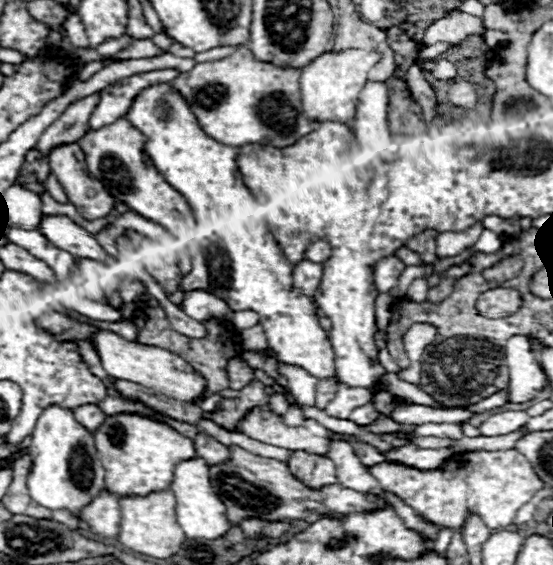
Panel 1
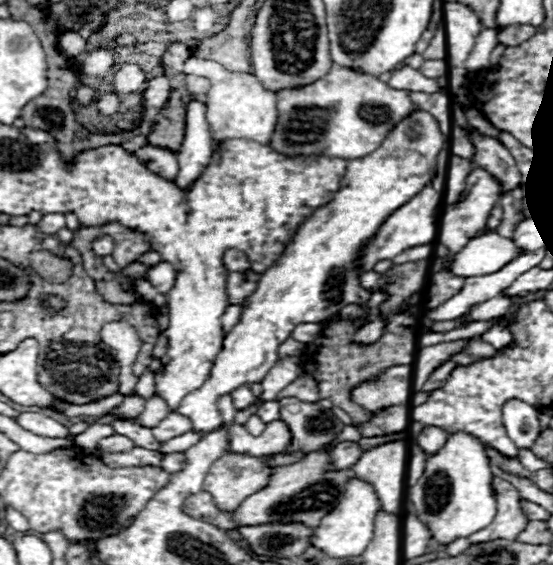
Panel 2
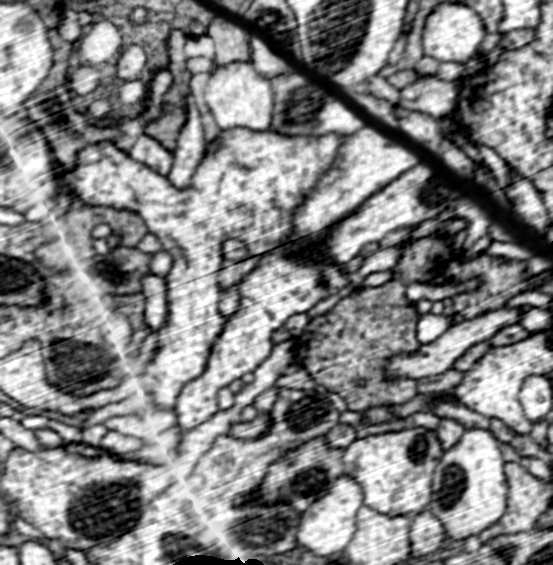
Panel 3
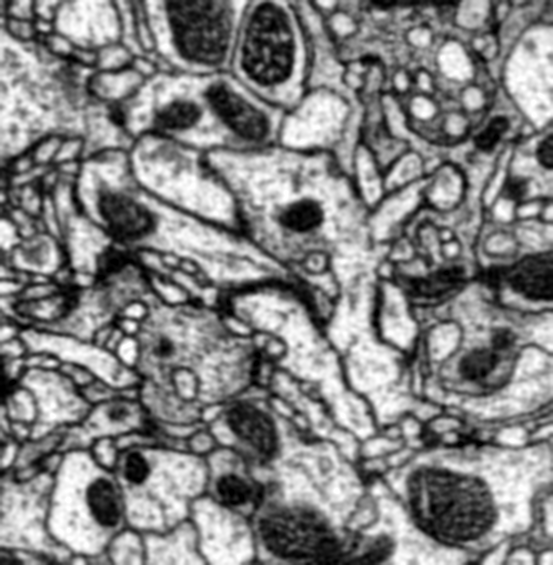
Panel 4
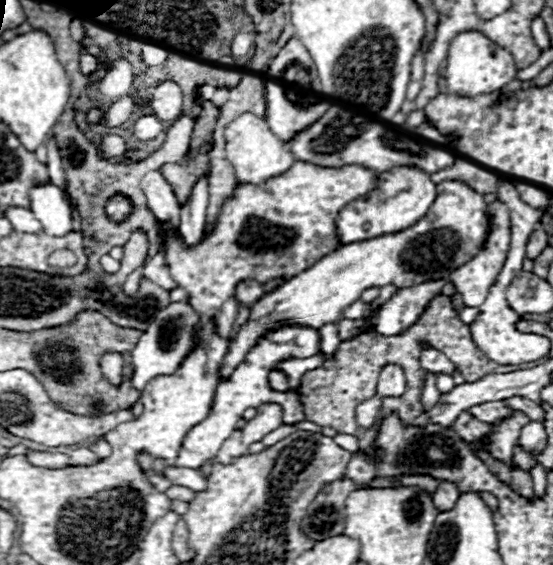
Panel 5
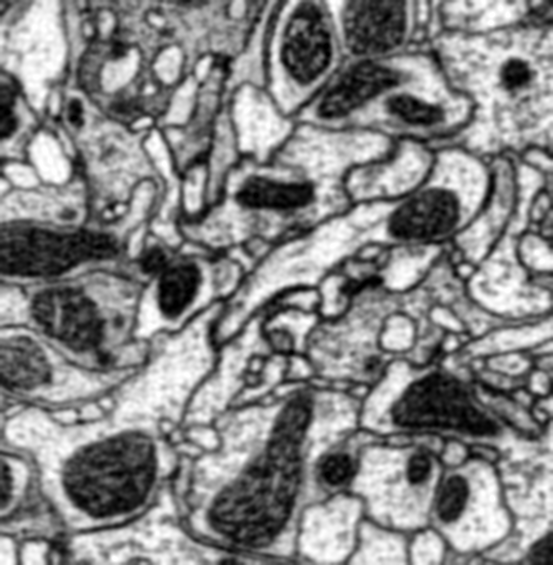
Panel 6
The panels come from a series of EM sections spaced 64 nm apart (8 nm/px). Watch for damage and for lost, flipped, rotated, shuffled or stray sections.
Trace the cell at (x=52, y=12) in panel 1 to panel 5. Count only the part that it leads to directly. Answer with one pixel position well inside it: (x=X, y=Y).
(x=544, y=78)

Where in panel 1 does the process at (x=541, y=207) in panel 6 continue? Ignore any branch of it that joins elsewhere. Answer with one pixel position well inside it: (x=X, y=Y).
(x=70, y=127)

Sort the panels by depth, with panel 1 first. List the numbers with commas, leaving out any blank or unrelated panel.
1, 2, 3, 4, 5, 6

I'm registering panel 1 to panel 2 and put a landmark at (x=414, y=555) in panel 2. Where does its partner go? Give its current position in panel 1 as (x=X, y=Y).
(x=100, y=537)

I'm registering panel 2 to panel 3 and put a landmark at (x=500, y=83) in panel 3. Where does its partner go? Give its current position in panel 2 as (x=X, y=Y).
(x=504, y=73)

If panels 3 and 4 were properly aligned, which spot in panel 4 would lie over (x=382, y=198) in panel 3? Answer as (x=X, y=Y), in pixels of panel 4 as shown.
(x=176, y=218)

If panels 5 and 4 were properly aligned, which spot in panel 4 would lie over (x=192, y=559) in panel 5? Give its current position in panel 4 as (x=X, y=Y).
(x=356, y=532)

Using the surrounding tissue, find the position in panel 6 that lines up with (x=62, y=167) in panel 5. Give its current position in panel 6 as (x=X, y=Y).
(x=64, y=126)

